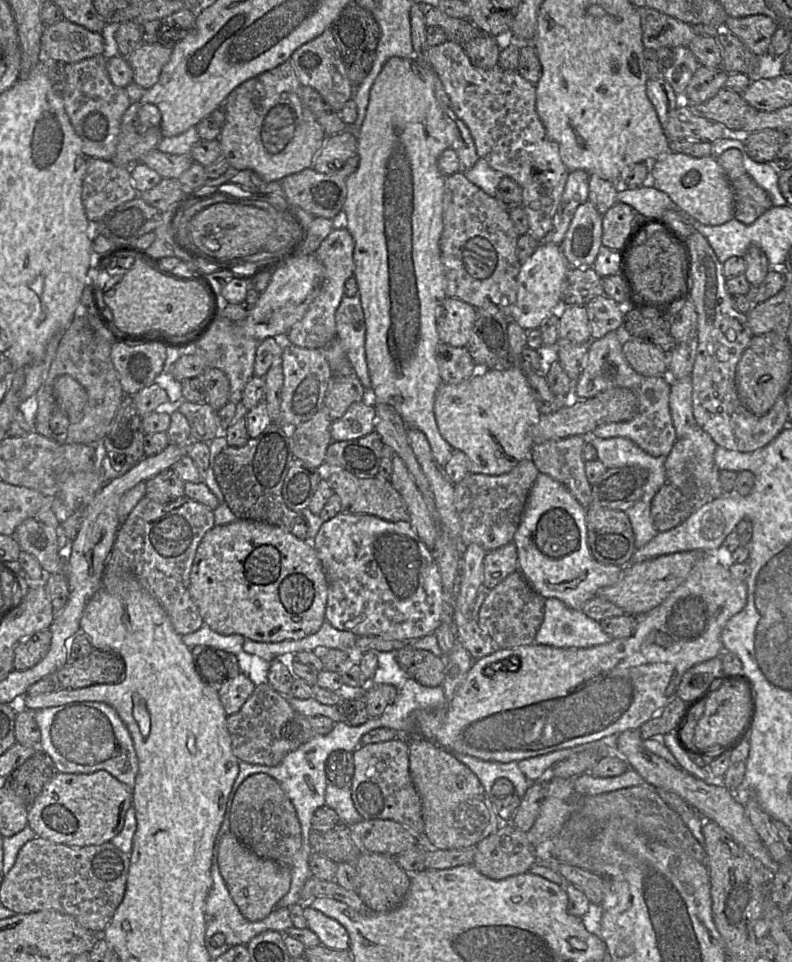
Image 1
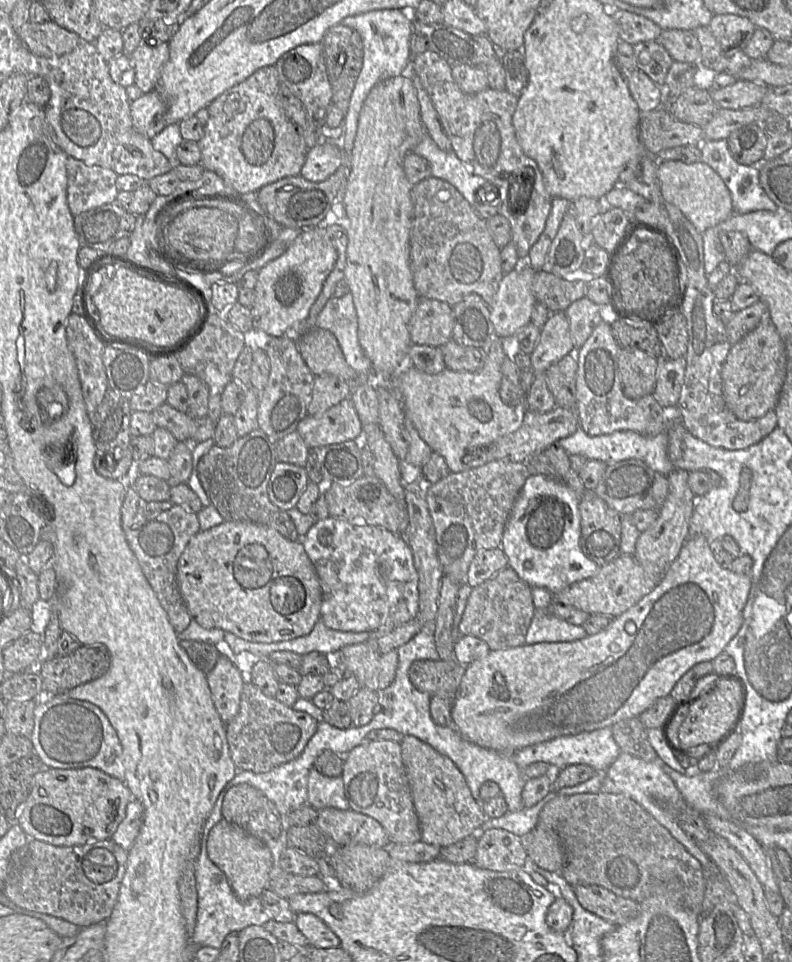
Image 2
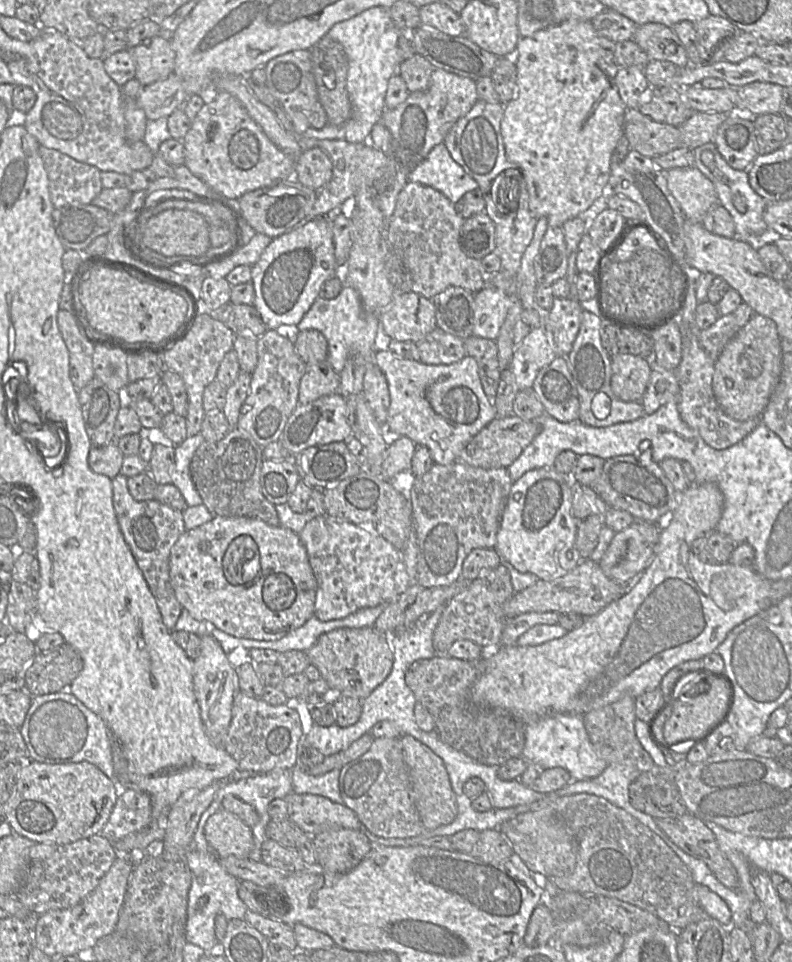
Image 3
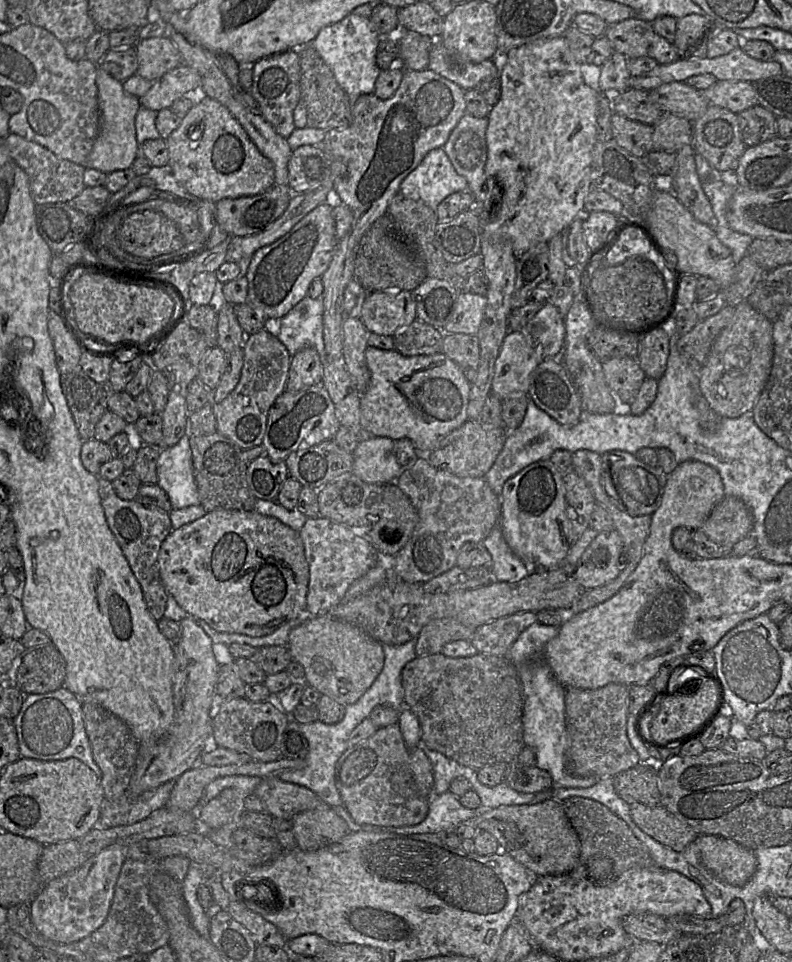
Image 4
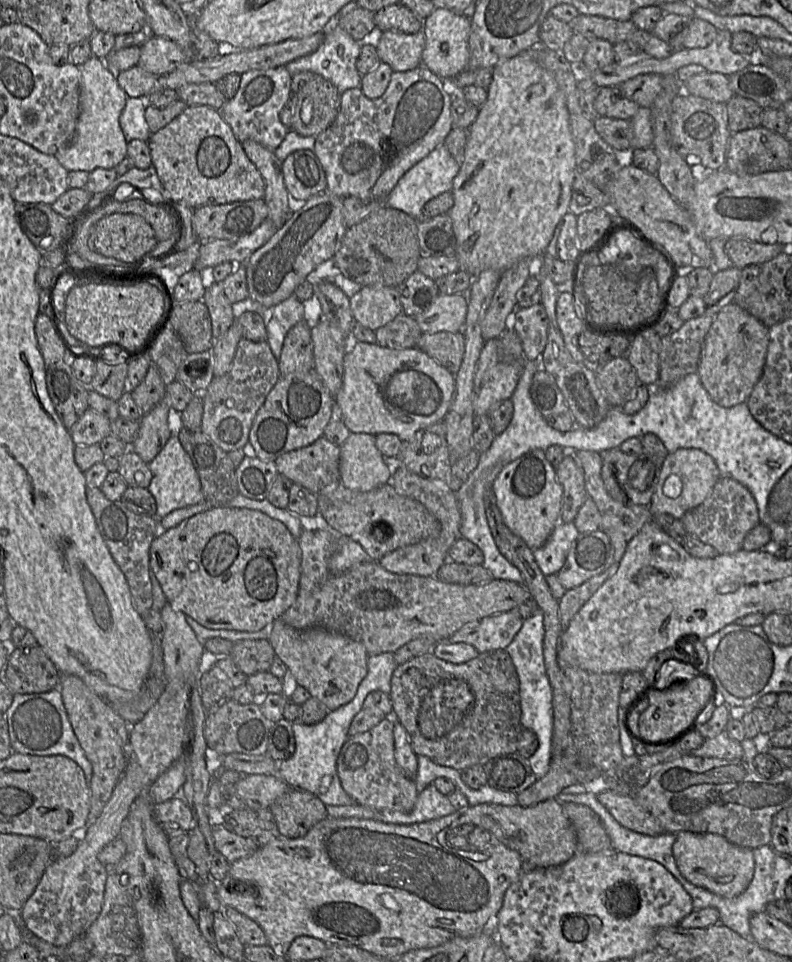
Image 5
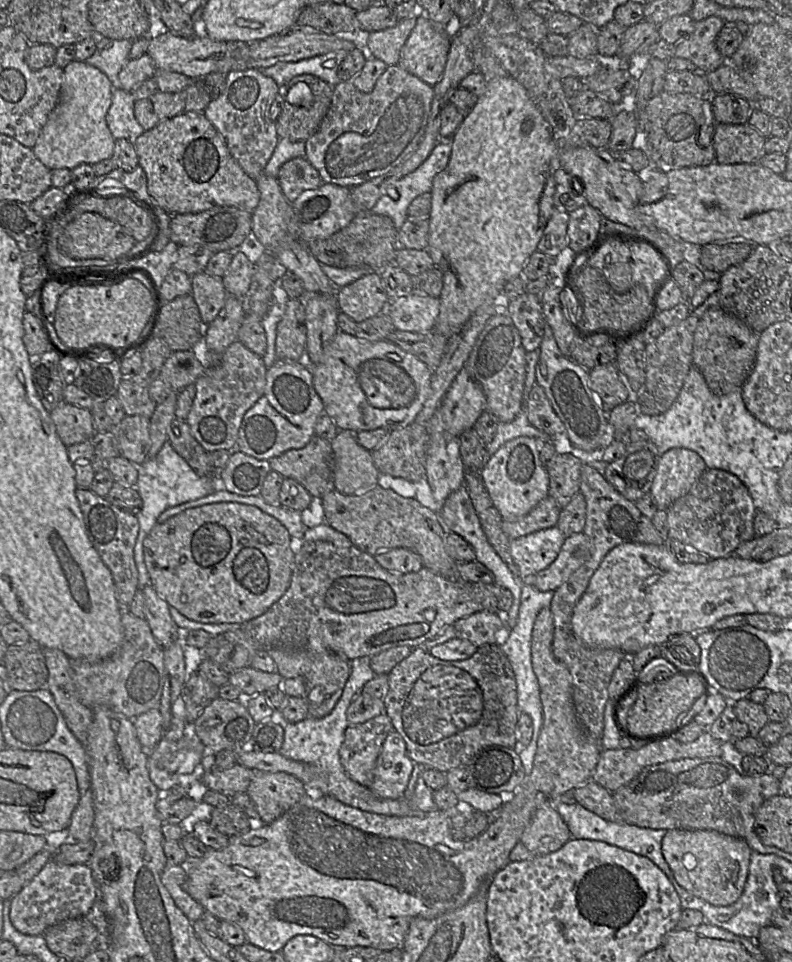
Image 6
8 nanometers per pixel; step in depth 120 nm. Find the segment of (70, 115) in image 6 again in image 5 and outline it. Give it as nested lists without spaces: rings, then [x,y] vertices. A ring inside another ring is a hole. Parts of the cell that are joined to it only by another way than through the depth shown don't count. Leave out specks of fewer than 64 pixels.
[[[92,56],[80,70],[79,116],[75,135],[65,147],[59,149],[54,157],[68,171],[91,172],[96,168],[112,169],[127,156],[127,141],[119,125],[119,117],[125,107],[128,96],[120,87],[117,76],[120,72],[111,72],[103,59]]]

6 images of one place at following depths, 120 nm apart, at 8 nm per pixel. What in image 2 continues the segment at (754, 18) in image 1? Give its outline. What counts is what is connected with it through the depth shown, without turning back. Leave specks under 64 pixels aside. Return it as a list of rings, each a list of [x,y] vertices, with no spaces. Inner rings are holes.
[[[735,14],[713,15],[707,27],[728,59],[744,50],[757,28],[748,18]]]

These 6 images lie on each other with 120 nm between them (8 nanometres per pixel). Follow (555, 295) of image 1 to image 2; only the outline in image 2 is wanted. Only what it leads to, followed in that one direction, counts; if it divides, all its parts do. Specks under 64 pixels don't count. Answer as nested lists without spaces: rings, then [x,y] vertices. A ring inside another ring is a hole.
[[[525,261],[500,281],[498,291],[490,307],[490,319],[500,338],[511,338],[528,324],[537,300],[531,285],[535,271]]]

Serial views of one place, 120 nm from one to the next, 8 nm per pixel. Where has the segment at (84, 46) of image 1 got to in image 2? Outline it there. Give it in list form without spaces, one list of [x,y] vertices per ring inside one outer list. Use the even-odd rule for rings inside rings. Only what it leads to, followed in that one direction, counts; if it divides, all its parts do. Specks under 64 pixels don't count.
[[[28,21],[19,28],[18,37],[33,54],[44,57],[68,54],[85,41],[53,21]]]

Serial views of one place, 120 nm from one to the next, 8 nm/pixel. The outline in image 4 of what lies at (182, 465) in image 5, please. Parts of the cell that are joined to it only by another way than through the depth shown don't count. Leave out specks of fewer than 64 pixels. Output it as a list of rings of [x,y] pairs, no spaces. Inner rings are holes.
[[[188,435],[183,436],[173,446],[162,449],[157,460],[157,476],[157,485],[167,494],[172,509],[175,510],[200,504]]]

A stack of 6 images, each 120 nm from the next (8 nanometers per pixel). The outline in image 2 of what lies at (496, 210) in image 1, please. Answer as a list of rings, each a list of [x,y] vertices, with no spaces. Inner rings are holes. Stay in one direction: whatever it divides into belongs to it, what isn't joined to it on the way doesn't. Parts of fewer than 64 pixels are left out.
[[[430,176],[412,186],[412,201],[413,201],[413,216],[410,230],[410,264],[413,276],[414,287],[420,298],[430,298],[439,300],[453,306],[459,303],[468,294],[479,295],[488,305],[492,303],[498,291],[500,281],[504,277],[501,266],[501,249],[493,241],[487,227],[487,219],[480,217],[474,209],[474,206],[469,203],[463,195],[449,182]]]

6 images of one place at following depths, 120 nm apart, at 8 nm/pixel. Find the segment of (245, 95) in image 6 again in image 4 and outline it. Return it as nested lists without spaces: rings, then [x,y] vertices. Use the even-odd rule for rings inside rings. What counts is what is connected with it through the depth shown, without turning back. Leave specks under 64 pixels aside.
[[[288,50],[263,58],[252,65],[252,85],[249,90],[259,112],[284,138],[295,130],[293,112],[301,101],[301,66],[299,50]]]

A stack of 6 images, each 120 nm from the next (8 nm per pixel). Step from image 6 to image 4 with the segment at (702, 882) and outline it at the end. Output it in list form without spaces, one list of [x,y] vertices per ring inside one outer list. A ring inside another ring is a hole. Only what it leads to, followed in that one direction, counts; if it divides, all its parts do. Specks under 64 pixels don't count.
[[[699,835],[695,841],[702,864],[719,880],[743,886],[754,875],[757,860],[753,850],[720,836]]]

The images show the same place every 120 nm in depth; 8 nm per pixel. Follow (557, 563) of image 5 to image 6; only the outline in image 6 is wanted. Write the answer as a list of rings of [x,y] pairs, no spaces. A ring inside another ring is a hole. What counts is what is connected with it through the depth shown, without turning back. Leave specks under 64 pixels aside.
[[[557,526],[511,540],[510,552],[516,575],[523,581],[546,569],[557,558],[566,536]]]

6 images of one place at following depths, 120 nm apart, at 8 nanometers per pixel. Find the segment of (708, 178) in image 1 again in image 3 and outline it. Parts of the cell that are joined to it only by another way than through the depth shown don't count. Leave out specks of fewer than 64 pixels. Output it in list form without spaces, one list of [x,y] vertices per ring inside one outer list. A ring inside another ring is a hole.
[[[696,167],[673,168],[665,177],[687,220],[702,224],[708,210],[719,203],[713,182]]]

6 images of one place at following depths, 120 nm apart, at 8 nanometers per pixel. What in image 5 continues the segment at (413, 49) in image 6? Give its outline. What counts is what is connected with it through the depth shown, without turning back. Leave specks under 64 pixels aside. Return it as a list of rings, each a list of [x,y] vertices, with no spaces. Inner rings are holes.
[[[436,8],[423,23],[425,48],[422,53],[422,66],[442,80],[450,80],[466,70],[469,61],[470,29],[471,19],[468,16],[455,14],[446,8]]]

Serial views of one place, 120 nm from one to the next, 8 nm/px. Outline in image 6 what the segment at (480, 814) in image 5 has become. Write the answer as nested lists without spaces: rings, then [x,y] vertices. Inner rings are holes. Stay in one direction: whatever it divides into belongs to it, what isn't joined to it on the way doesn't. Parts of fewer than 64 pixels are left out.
[[[545,805],[536,810],[519,841],[533,855],[545,855],[559,850],[570,839],[560,814],[551,805]]]

